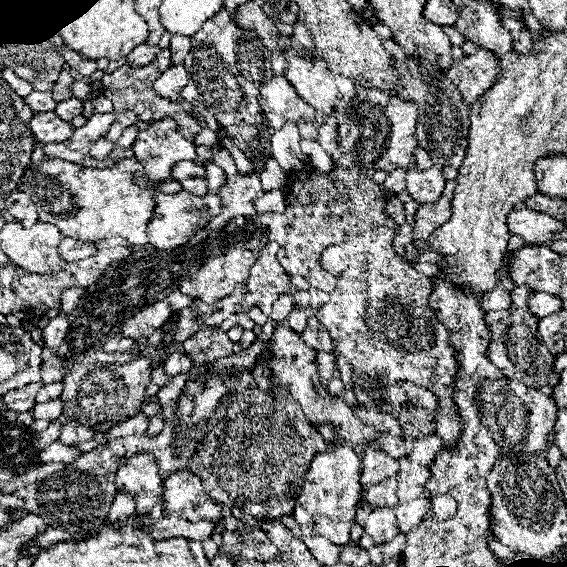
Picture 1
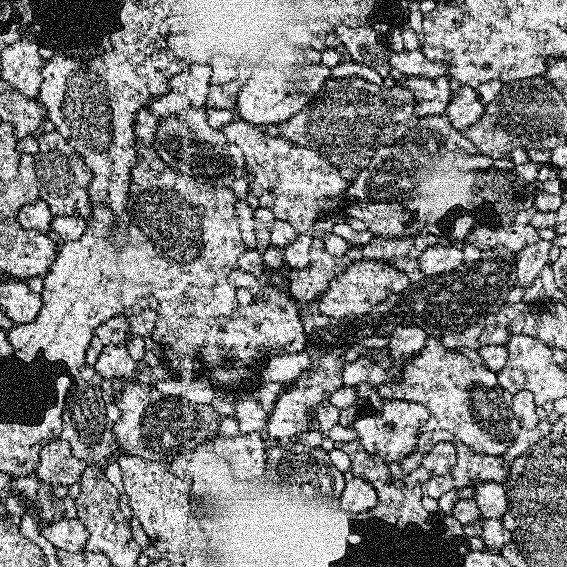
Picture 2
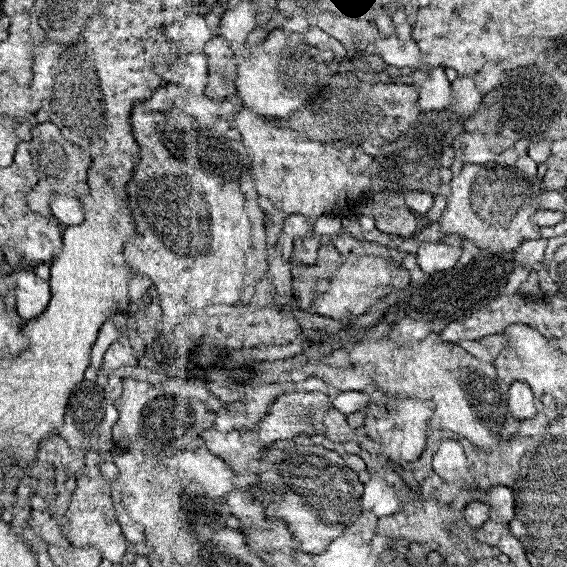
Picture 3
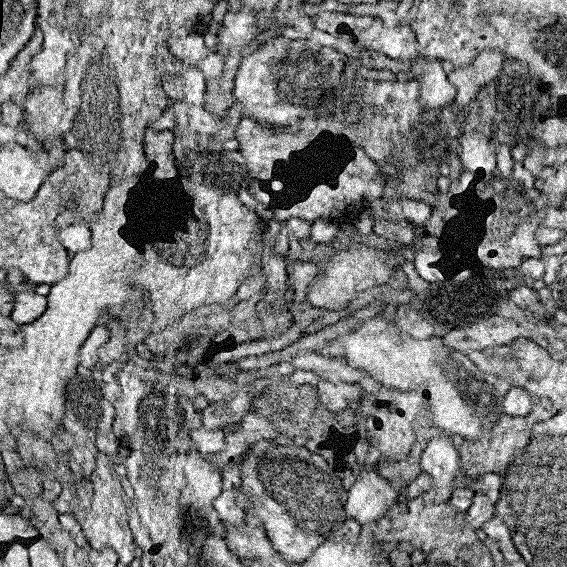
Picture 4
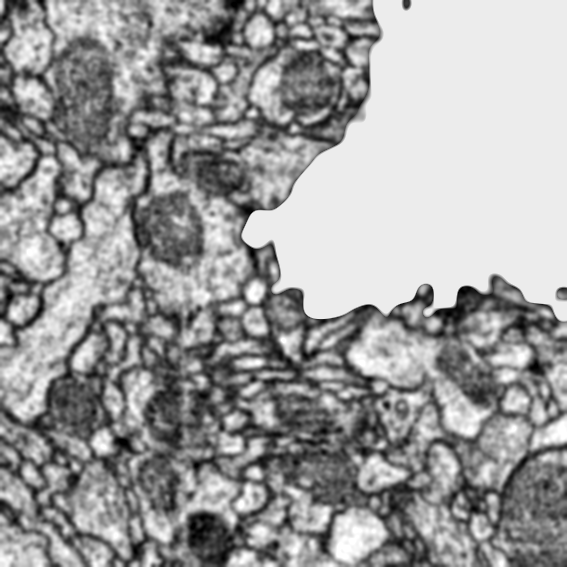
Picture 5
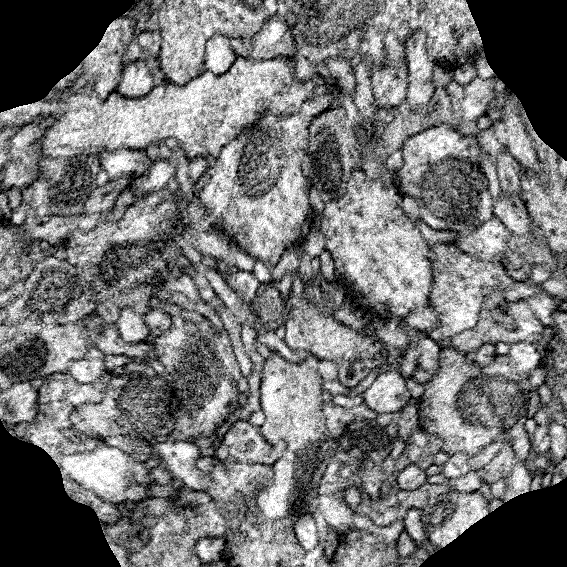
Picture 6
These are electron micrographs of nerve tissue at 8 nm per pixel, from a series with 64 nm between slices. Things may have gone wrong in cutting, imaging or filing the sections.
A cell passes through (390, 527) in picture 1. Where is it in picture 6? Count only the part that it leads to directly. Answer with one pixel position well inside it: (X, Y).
(479, 95)

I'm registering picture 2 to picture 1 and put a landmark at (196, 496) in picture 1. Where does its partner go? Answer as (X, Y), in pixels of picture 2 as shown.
(414, 95)

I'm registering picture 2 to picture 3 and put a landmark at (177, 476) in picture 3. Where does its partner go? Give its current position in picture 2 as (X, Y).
(186, 481)

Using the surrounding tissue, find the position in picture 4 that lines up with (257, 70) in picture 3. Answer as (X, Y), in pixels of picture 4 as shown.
(254, 82)

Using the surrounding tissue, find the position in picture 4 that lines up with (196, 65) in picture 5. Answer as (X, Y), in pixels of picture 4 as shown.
(182, 60)

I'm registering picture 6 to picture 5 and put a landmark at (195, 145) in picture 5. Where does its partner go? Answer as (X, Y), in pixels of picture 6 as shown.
(340, 127)

